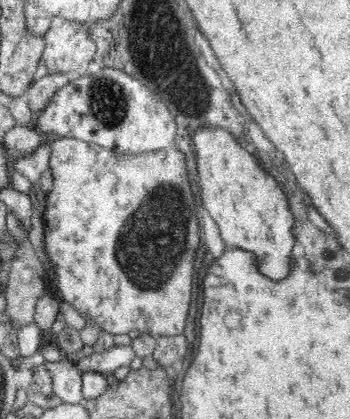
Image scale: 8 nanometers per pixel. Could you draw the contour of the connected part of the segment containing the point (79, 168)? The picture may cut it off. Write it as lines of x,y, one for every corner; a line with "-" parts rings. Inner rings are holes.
60,137
51,141
49,147
49,168
52,170
53,189
47,197
43,217
45,220
46,251
55,266
52,270
45,266
47,292
54,293
58,301
66,300
81,316
89,316
90,320
95,322
95,326
100,326
101,329
112,335
128,334
132,330
138,330
140,334
148,333
155,338
183,334
186,318
188,318
188,308
190,308
194,258
196,258
196,250
198,250
198,240
201,238
198,216
196,216
197,189
188,178
186,167
190,165
187,164
184,154
174,146
168,146
166,149
156,152
126,155
102,148
94,143
68,137

